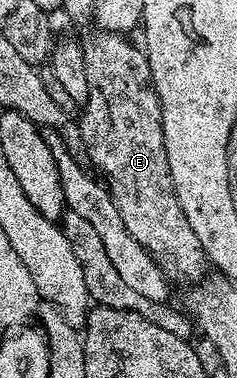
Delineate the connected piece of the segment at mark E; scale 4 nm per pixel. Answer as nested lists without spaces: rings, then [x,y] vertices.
[[[93,28],[86,38],[80,39],[83,64],[87,70],[87,100],[79,114],[81,145],[84,153],[89,153],[90,160],[97,165],[96,173],[103,179],[115,208],[119,208],[127,232],[131,232],[141,247],[157,259],[170,279],[197,284],[204,277],[205,266],[207,270],[207,259],[199,244],[199,236],[195,236],[191,224],[187,224],[187,216],[183,216],[183,208],[179,208],[179,196],[175,196],[163,140],[161,102],[153,87],[149,57],[138,43],[136,46],[125,37],[124,33],[112,34],[109,30]]]

